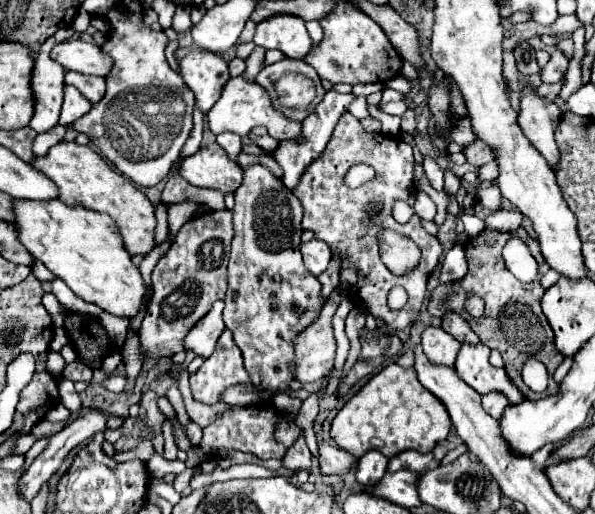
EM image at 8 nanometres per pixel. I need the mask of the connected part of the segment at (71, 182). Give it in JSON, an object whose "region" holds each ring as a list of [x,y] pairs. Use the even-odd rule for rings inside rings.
{"region":[[[57,143],[49,155],[35,157],[33,167],[37,167],[41,173],[45,173],[57,187],[59,187],[59,199],[67,205],[85,205],[87,209],[107,213],[115,219],[125,247],[131,255],[147,255],[155,245],[155,211],[151,201],[121,173],[117,173],[99,153],[95,153],[89,145],[77,145],[71,143]]]}

